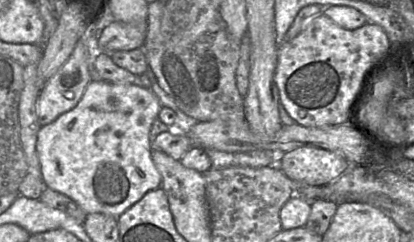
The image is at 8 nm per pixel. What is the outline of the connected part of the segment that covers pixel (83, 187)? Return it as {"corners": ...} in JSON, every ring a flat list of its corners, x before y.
{"corners":[[94,78,86,87,79,103,71,110,60,115,52,123,41,126,36,143,36,150,40,162,40,172,47,188,62,193,75,201,86,214,102,213,118,218,127,209,137,203,143,196,154,189,160,188,162,177,152,160,151,126,158,118,162,105,154,92,140,84,119,84]]}

